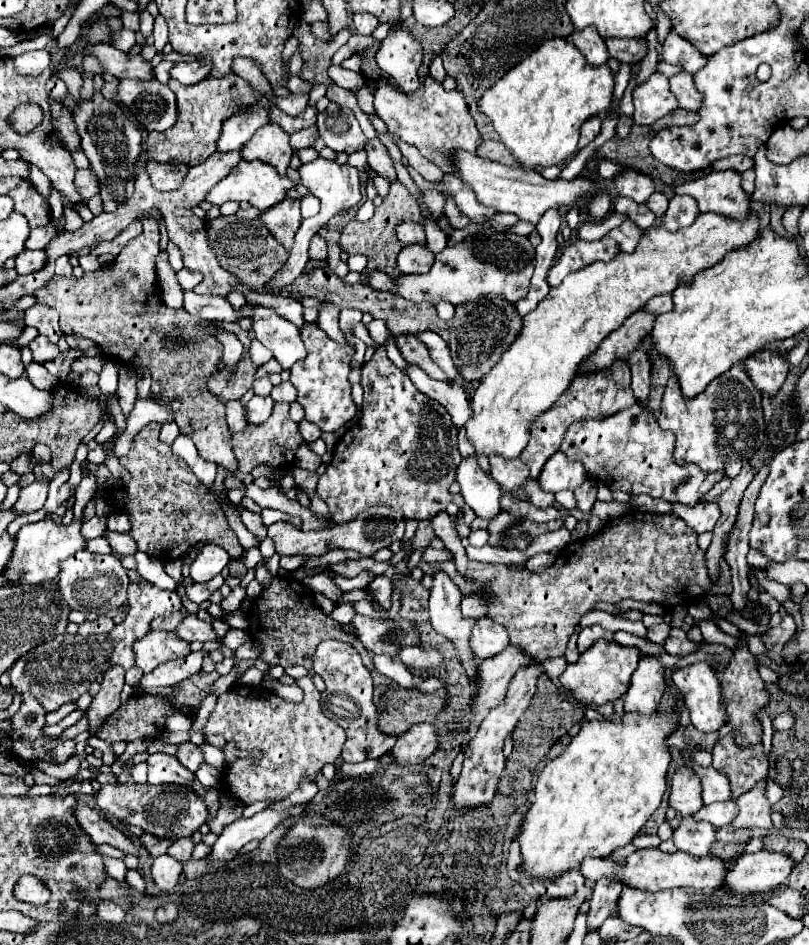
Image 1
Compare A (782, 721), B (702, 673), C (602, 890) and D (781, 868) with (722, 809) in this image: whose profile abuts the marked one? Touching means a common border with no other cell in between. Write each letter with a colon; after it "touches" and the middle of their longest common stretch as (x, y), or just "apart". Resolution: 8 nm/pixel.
A: apart
B: apart
C: apart
D: apart

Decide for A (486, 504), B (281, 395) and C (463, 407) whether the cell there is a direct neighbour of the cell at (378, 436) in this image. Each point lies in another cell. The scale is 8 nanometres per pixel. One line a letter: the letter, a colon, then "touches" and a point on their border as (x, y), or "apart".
A: touches (468, 505)
B: apart
C: touches (431, 399)

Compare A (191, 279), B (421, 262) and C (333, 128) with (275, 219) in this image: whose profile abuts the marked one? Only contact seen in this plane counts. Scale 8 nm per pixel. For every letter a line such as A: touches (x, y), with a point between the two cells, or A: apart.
A: apart
B: apart
C: apart

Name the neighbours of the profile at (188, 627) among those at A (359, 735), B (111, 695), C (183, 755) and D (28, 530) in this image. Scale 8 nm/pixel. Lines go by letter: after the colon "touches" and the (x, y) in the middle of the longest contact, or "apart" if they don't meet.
A: apart
B: apart
C: apart
D: apart

